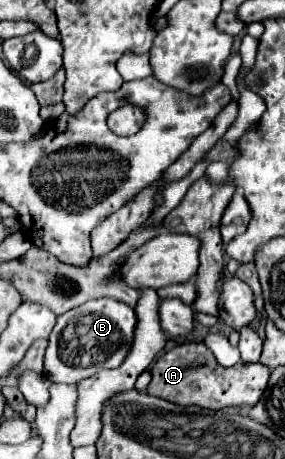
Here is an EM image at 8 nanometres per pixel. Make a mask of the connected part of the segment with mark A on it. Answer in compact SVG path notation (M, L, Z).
M189 342L189 344L179 344L169 352L165 352L163 356L159 356L159 360L151 368L151 376L153 378L145 392L173 404L181 404L181 406L197 404L211 410L219 410L227 406L249 408L257 404L257 400L261 398L269 380L269 368L265 368L259 362L257 364L239 362L231 368L225 368L215 360L215 356L209 352L205 344Z

